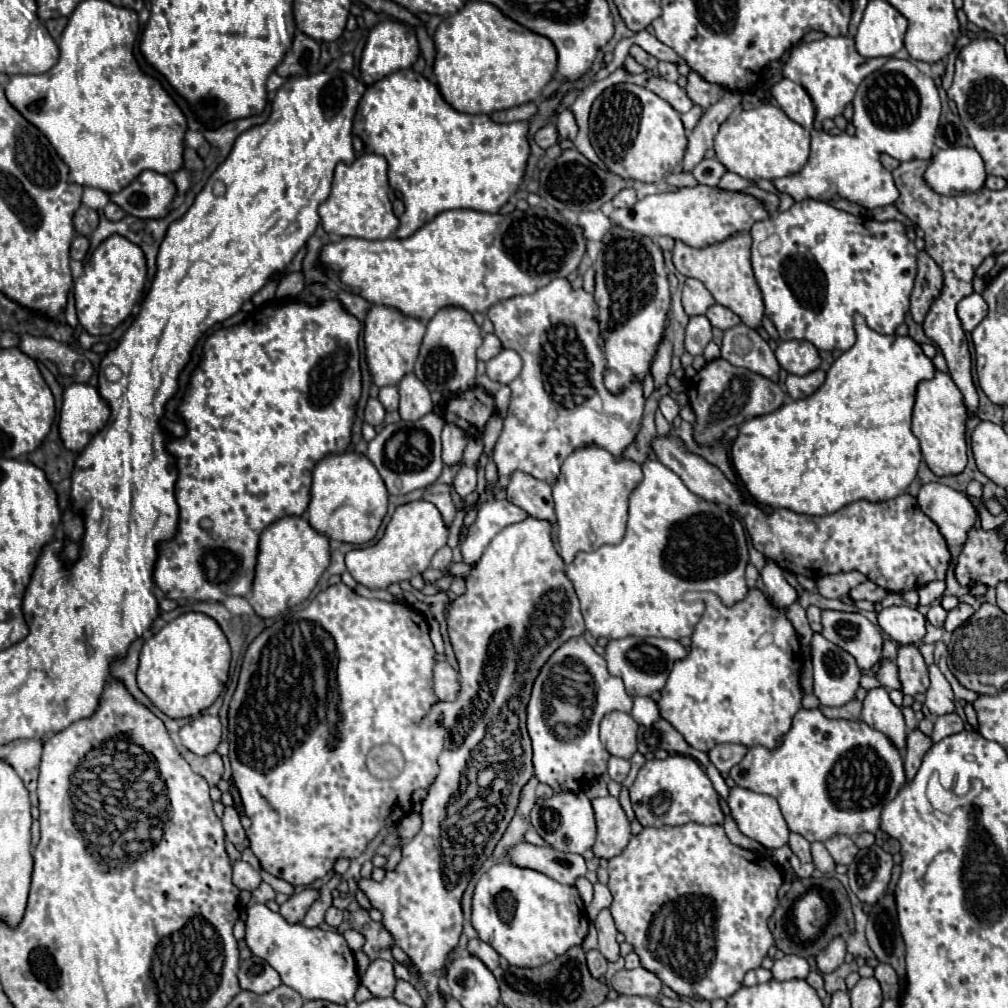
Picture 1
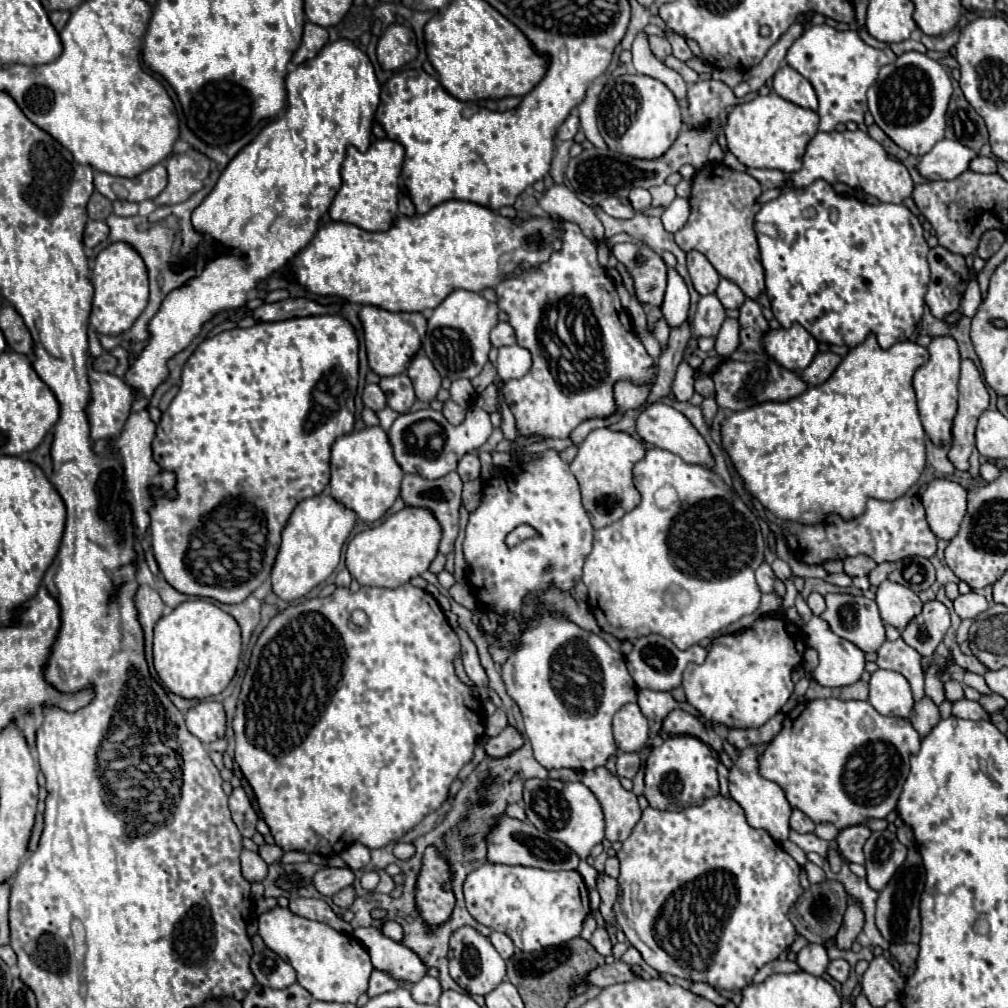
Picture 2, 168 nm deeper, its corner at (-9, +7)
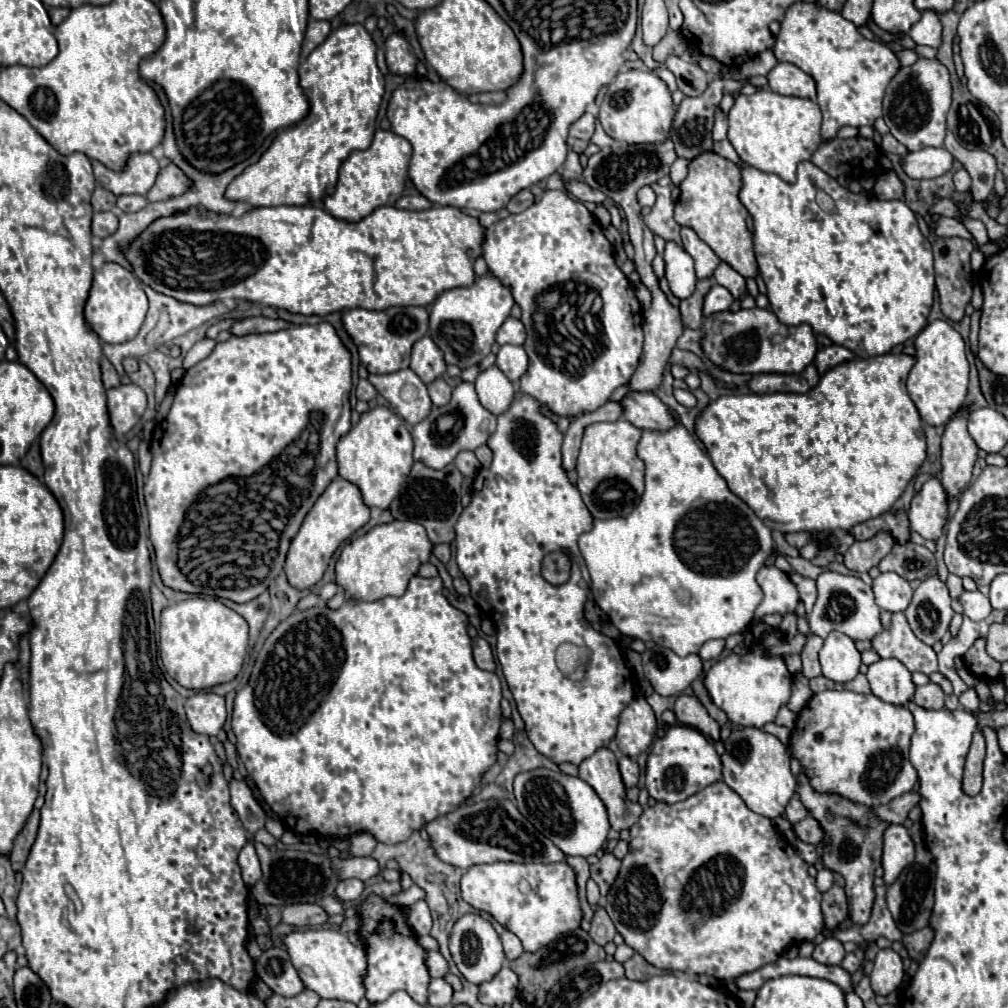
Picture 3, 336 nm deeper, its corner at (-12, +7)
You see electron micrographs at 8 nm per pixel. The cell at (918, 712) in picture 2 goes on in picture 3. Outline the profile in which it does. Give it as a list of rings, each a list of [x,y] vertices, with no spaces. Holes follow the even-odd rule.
[[[929,682],[925,686],[917,686],[915,688],[913,702],[917,706],[925,708],[925,710],[941,710],[943,704],[945,704],[945,694],[943,694],[943,690],[937,684]]]

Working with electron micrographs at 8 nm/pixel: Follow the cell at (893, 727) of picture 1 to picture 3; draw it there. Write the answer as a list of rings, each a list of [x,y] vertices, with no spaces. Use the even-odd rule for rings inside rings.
[[[879,660],[869,666],[867,680],[871,692],[883,702],[907,706],[913,700],[915,684],[911,672],[899,660]]]

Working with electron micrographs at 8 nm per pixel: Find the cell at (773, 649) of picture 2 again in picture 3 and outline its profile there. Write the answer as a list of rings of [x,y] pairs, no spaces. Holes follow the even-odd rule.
[[[763,642],[753,644],[753,648],[739,656],[731,654],[715,662],[703,678],[709,698],[717,708],[721,708],[733,724],[761,728],[767,722],[773,722],[779,708],[787,704],[791,694],[793,676],[785,666],[783,656],[771,656]]]

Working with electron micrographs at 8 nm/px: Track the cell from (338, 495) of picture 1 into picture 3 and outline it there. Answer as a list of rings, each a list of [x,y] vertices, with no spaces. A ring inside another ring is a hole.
[[[375,406],[361,414],[359,424],[339,440],[337,464],[339,476],[361,490],[365,506],[387,510],[413,466],[413,440],[409,428],[391,408]]]

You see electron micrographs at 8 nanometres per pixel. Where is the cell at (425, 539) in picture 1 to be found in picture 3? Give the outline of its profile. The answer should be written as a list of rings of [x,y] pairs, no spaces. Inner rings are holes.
[[[393,520],[389,524],[379,524],[341,550],[335,566],[335,580],[347,590],[349,596],[359,600],[401,596],[407,590],[409,580],[417,574],[419,566],[429,562],[431,550],[433,544],[421,524],[415,524],[413,520]]]

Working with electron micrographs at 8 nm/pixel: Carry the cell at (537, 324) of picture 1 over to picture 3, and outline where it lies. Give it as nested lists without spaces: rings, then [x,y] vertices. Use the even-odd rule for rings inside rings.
[[[545,190],[543,198],[521,214],[509,214],[487,228],[483,244],[485,262],[495,278],[511,288],[513,300],[521,308],[527,340],[529,370],[521,376],[519,392],[533,396],[541,406],[557,416],[577,416],[607,404],[615,388],[623,386],[637,368],[643,350],[643,310],[625,274],[615,266],[613,246],[603,236],[595,216],[567,196],[567,192]],[[563,324],[579,324],[579,340],[565,340]]]

